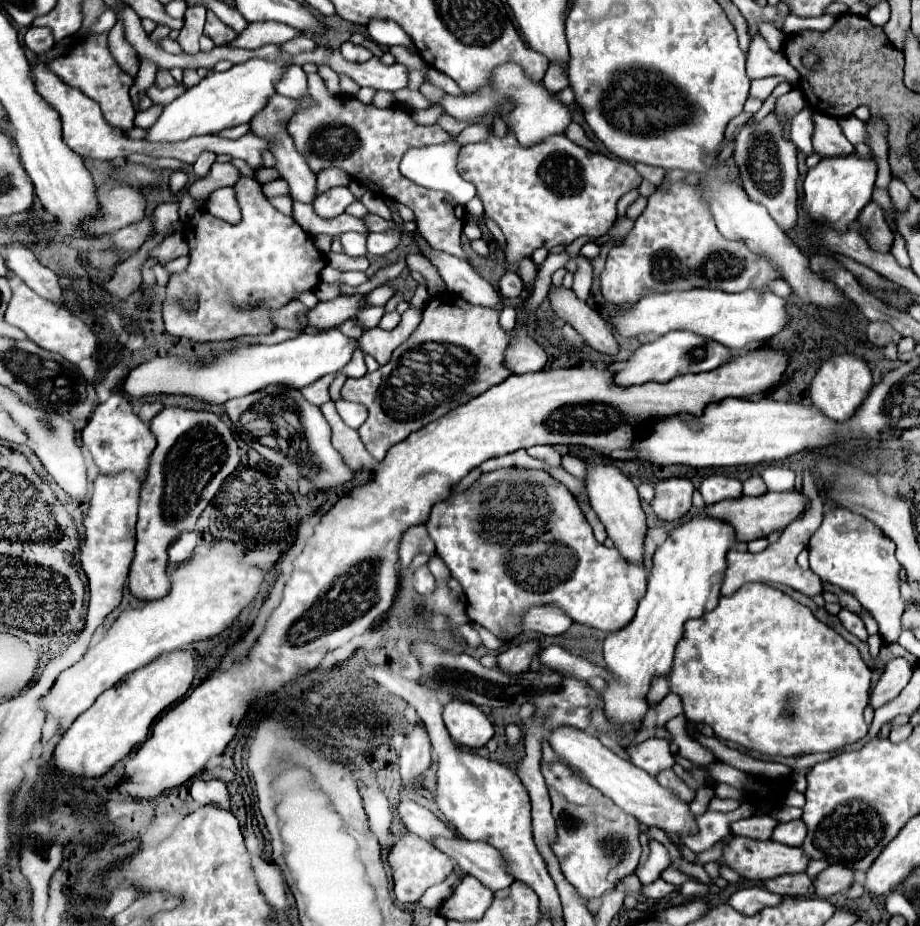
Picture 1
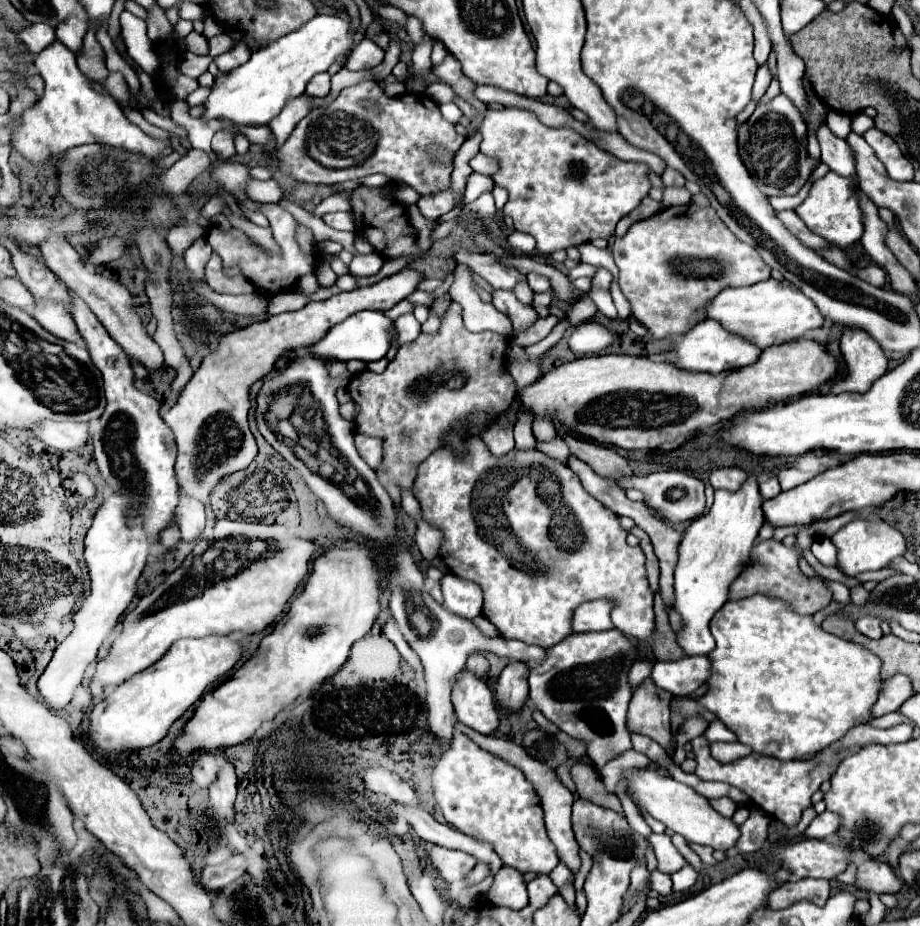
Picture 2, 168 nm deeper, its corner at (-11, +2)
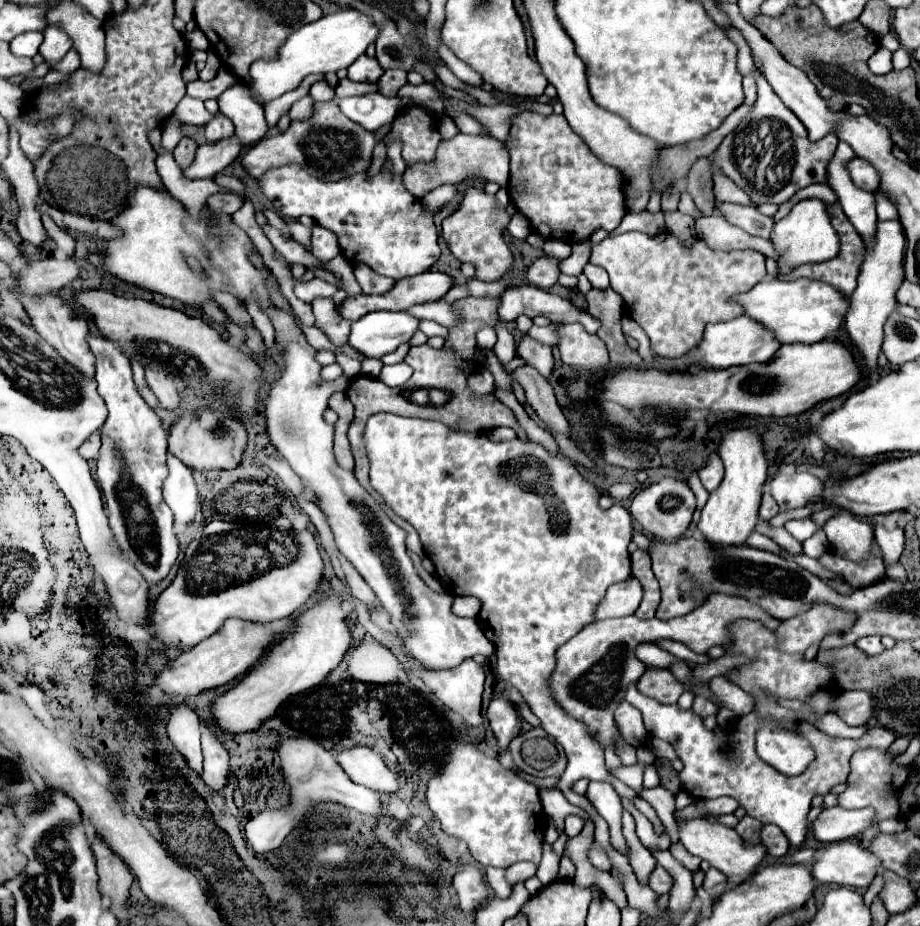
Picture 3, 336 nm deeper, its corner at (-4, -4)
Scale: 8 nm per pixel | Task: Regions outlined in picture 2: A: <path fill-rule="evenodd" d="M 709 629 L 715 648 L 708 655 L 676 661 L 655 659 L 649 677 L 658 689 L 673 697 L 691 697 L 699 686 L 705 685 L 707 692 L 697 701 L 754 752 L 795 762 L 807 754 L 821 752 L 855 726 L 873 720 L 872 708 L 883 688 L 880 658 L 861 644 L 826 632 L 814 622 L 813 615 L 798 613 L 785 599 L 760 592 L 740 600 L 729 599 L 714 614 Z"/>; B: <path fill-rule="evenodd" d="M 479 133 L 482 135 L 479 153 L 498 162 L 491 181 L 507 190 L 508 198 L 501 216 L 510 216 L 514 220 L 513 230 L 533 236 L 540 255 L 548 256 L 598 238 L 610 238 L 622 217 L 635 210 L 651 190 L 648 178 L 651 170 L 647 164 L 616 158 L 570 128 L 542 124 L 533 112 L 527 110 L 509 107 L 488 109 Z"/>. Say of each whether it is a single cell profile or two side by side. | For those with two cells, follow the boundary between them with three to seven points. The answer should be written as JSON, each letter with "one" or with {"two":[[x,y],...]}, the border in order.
{"A":{"two":[[707,655],[710,667],[704,682],[705,684]]},"B":"one"}

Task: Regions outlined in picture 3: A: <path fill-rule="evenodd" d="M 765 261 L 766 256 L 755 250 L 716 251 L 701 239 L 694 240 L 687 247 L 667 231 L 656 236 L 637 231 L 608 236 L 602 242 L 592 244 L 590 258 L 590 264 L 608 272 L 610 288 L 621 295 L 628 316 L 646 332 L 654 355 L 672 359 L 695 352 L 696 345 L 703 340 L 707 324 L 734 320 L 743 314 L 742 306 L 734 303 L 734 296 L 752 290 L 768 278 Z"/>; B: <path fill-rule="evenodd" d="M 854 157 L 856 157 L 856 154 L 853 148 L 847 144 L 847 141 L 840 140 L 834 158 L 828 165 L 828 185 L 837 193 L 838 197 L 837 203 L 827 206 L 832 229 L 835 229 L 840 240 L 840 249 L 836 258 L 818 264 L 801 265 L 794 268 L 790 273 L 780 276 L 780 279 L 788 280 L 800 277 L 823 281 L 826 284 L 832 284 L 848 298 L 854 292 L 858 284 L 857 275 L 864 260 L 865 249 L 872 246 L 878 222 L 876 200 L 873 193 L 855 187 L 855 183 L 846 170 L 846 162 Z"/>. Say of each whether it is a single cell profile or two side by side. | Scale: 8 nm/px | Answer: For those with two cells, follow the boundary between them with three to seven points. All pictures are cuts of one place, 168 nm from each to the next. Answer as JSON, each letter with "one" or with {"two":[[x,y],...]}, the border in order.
{"A":"one","B":{"two":[[837,202],[851,224],[866,246]]}}

